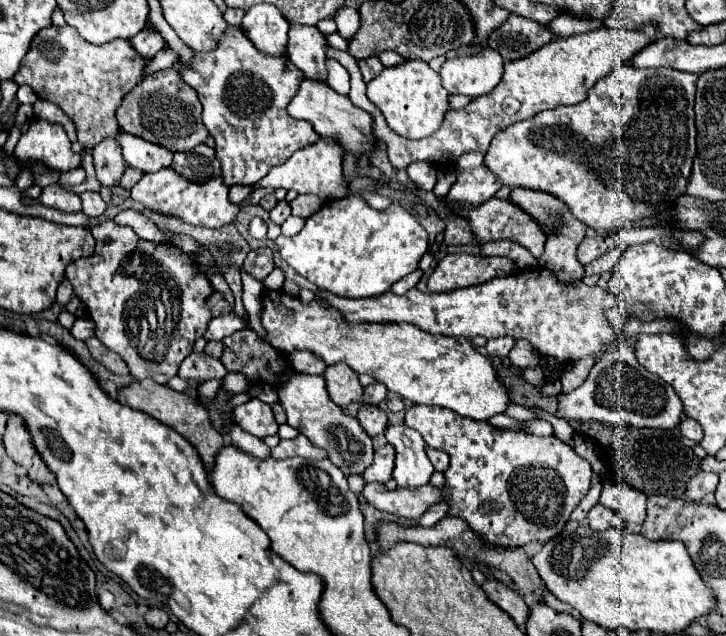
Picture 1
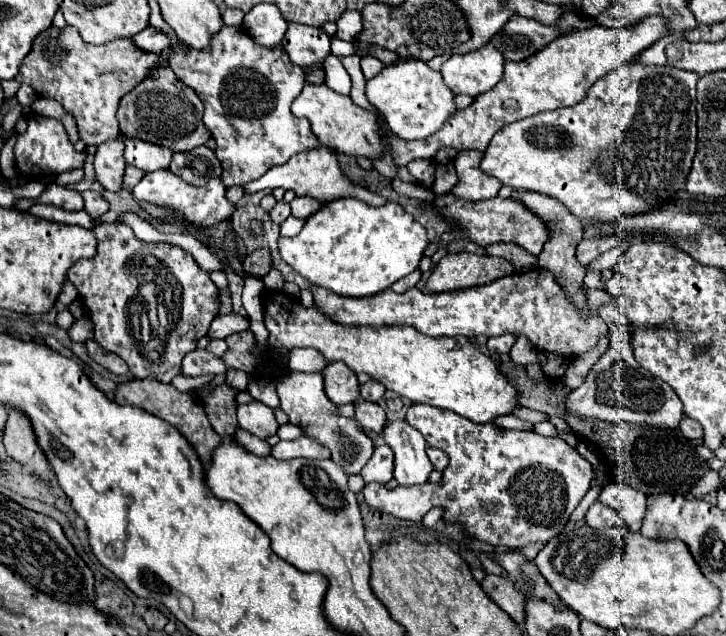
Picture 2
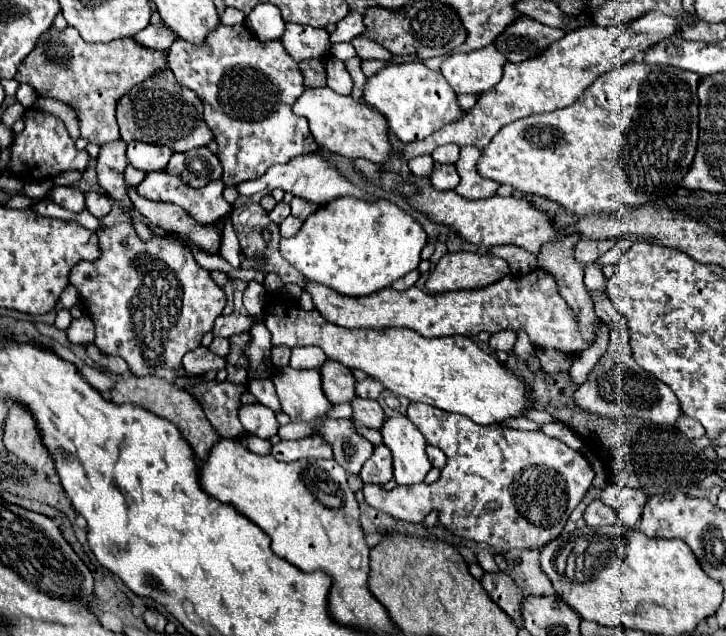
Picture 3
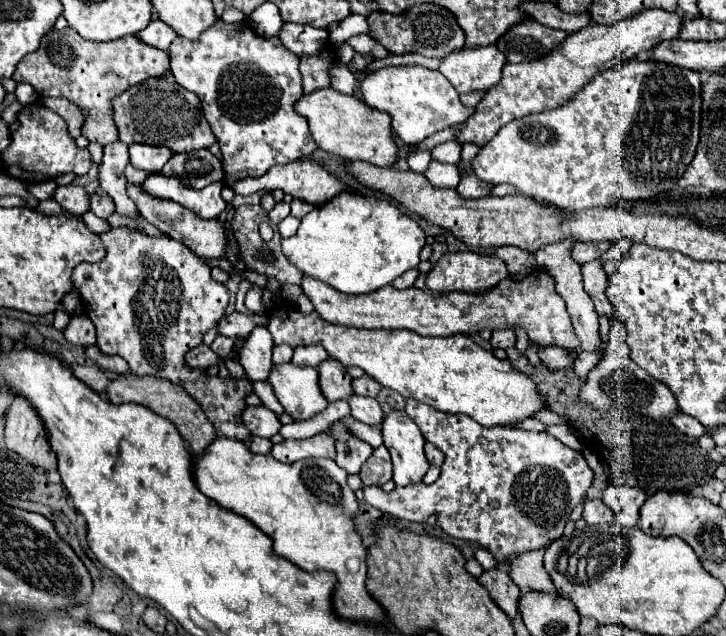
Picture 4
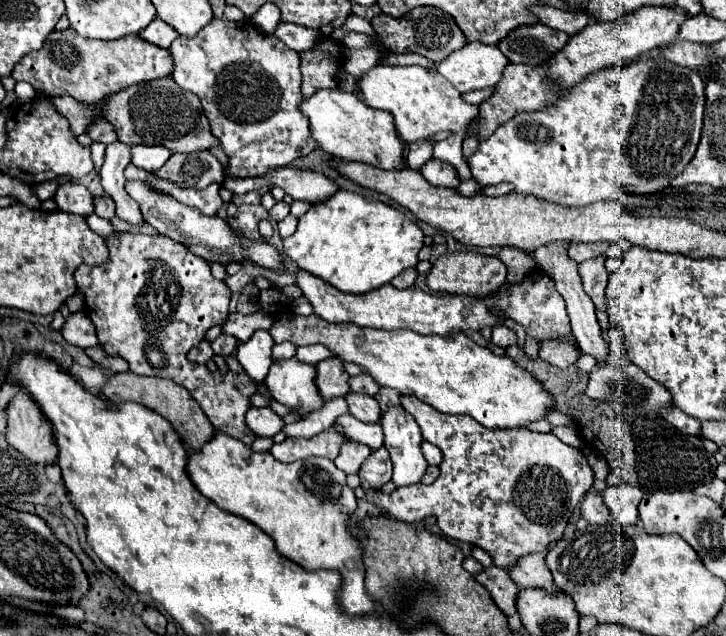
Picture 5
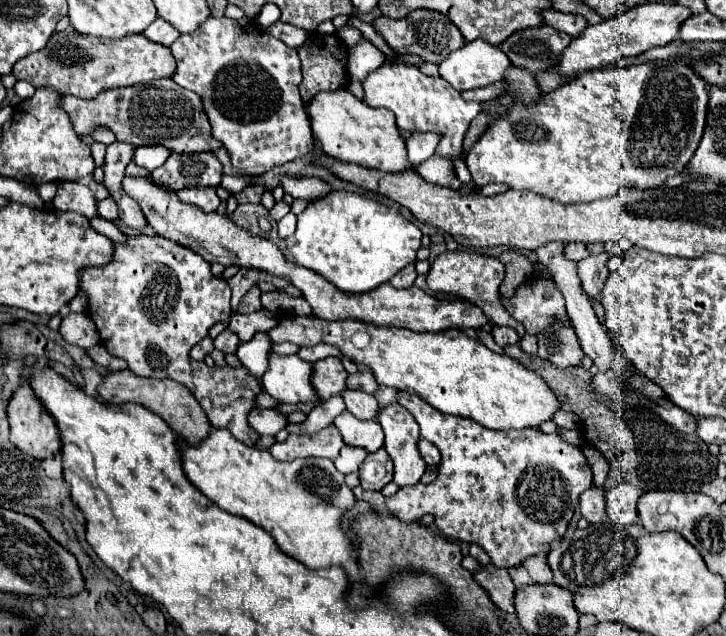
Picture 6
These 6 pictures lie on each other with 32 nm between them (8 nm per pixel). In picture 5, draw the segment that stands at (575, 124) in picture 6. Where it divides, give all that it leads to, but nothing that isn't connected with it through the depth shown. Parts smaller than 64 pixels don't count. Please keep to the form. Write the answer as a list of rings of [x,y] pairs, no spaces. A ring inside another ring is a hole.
[[[648,60],[648,62],[632,62],[628,66],[622,68],[606,68],[600,72],[592,72],[590,76],[586,76],[582,80],[582,84],[576,84],[570,90],[564,90],[558,100],[542,110],[536,112],[520,112],[516,116],[512,116],[512,120],[504,122],[500,128],[496,128],[496,132],[482,140],[476,148],[476,152],[468,158],[468,168],[474,176],[474,180],[482,186],[490,186],[490,184],[500,184],[500,182],[508,182],[512,184],[512,188],[516,192],[524,192],[524,194],[532,194],[536,198],[542,200],[550,200],[562,206],[586,206],[586,204],[594,204],[600,200],[610,200],[614,198],[614,182],[622,182],[620,188],[624,188],[626,192],[656,192],[662,190],[664,186],[668,186],[668,182],[676,176],[680,176],[686,168],[686,164],[692,160],[700,134],[702,134],[702,120],[704,120],[704,104],[706,104],[706,94],[704,94],[704,80],[700,78],[698,72],[672,64],[670,60]]]

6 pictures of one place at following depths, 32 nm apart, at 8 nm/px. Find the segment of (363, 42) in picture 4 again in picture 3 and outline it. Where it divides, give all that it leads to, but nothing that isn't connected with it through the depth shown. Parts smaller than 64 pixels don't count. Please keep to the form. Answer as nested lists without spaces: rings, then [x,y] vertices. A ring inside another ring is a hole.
[[[356,36],[356,38],[350,40],[350,44],[356,48],[356,52],[358,52],[360,58],[366,58],[366,60],[368,60],[368,58],[378,58],[378,60],[388,60],[388,58],[392,58],[392,54],[390,54],[388,50],[380,48],[380,44],[368,40],[366,36]]]

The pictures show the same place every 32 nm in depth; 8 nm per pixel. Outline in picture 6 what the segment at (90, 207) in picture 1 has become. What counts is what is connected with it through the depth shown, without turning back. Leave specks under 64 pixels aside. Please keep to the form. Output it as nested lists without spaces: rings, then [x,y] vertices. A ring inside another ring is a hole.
[[[112,198],[100,200],[98,208],[100,208],[100,216],[106,218],[106,220],[116,220],[118,218],[118,204],[116,204],[116,200],[112,200]]]

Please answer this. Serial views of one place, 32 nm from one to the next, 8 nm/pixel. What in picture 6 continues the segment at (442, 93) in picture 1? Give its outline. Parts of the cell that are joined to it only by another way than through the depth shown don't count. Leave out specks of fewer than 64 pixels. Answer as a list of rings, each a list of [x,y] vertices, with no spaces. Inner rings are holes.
[[[386,62],[378,70],[374,70],[364,82],[364,100],[372,108],[388,108],[396,116],[398,128],[408,134],[412,130],[420,132],[440,132],[440,140],[435,153],[448,156],[456,166],[456,176],[462,184],[470,184],[470,172],[464,164],[464,160],[458,158],[462,150],[464,134],[470,126],[470,122],[482,112],[482,102],[466,102],[462,100],[460,92],[454,90],[444,78],[428,78],[424,76],[416,66],[412,64],[400,64],[400,62]]]

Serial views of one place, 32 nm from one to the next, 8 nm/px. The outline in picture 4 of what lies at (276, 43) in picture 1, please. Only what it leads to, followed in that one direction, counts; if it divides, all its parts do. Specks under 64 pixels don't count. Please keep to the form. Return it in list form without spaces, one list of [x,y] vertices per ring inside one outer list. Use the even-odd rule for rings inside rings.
[[[264,2],[262,6],[258,6],[256,12],[250,14],[250,20],[252,20],[256,32],[264,38],[276,36],[284,24],[276,4],[272,4],[272,2]]]

